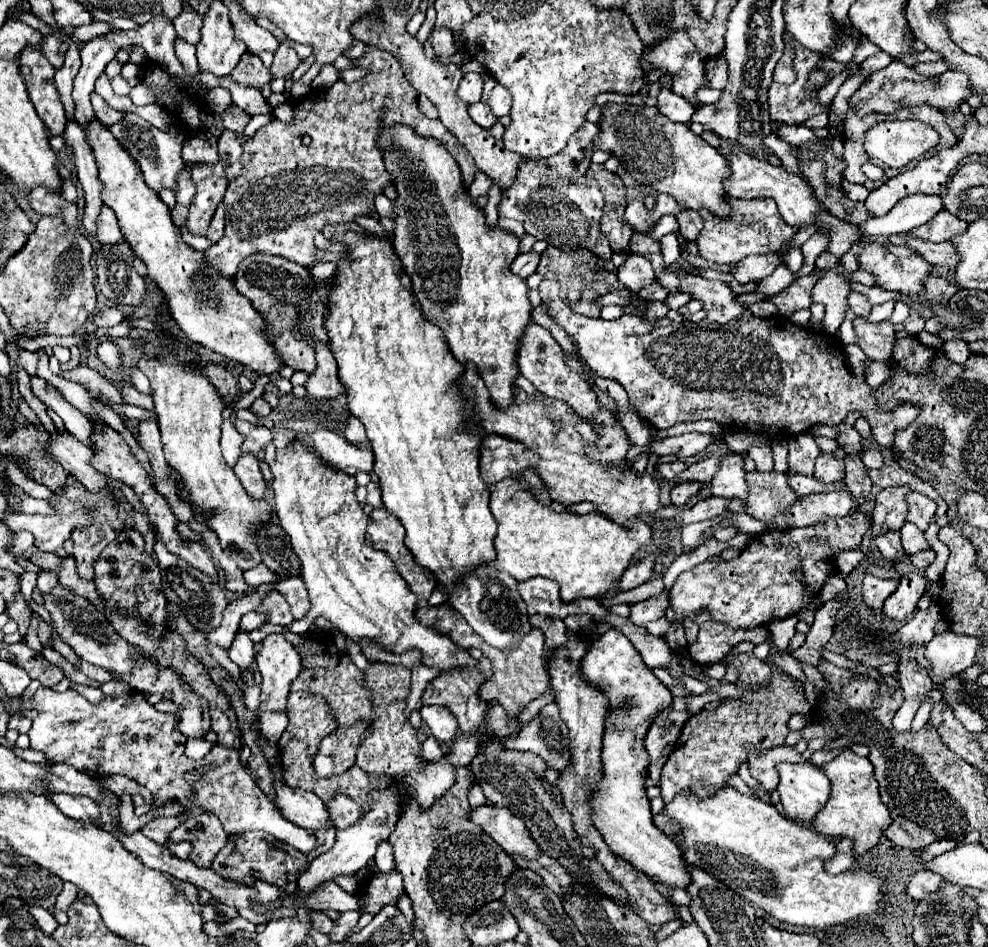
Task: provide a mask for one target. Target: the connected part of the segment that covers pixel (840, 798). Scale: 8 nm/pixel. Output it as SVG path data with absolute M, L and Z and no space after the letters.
M843 750L821 770L831 780L831 796L813 818L813 828L827 838L849 838L853 842L853 856L861 856L879 842L883 828L891 824L891 814L879 798L879 784L873 776L873 764L851 750Z

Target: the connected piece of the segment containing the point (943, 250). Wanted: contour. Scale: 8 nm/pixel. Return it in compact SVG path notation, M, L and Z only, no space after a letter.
M893 234L889 236L889 240L891 244L901 244L901 246L909 246L917 250L931 266L943 266L943 268L953 270L961 262L961 256L957 254L951 242L935 244L929 240L909 240L909 236L903 236L903 234Z

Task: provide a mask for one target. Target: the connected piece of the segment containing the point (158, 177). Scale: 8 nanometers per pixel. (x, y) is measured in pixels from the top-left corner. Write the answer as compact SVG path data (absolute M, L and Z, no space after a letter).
M133 112L125 114L125 120L121 124L113 124L109 126L109 130L113 132L113 136L121 142L121 146L137 160L145 184L155 190L157 194L167 188L167 190L175 190L177 188L177 176L187 168L187 164L183 164L181 158L181 146L185 136L179 130L171 130L171 132L161 132L155 126L151 126L147 120L139 118Z

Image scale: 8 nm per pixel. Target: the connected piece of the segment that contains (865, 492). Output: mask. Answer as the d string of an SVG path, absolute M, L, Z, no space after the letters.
M845 458L845 468L847 468L847 476L845 476L845 486L847 490L853 494L853 498L865 498L871 494L873 484L871 478L865 474L861 458Z

